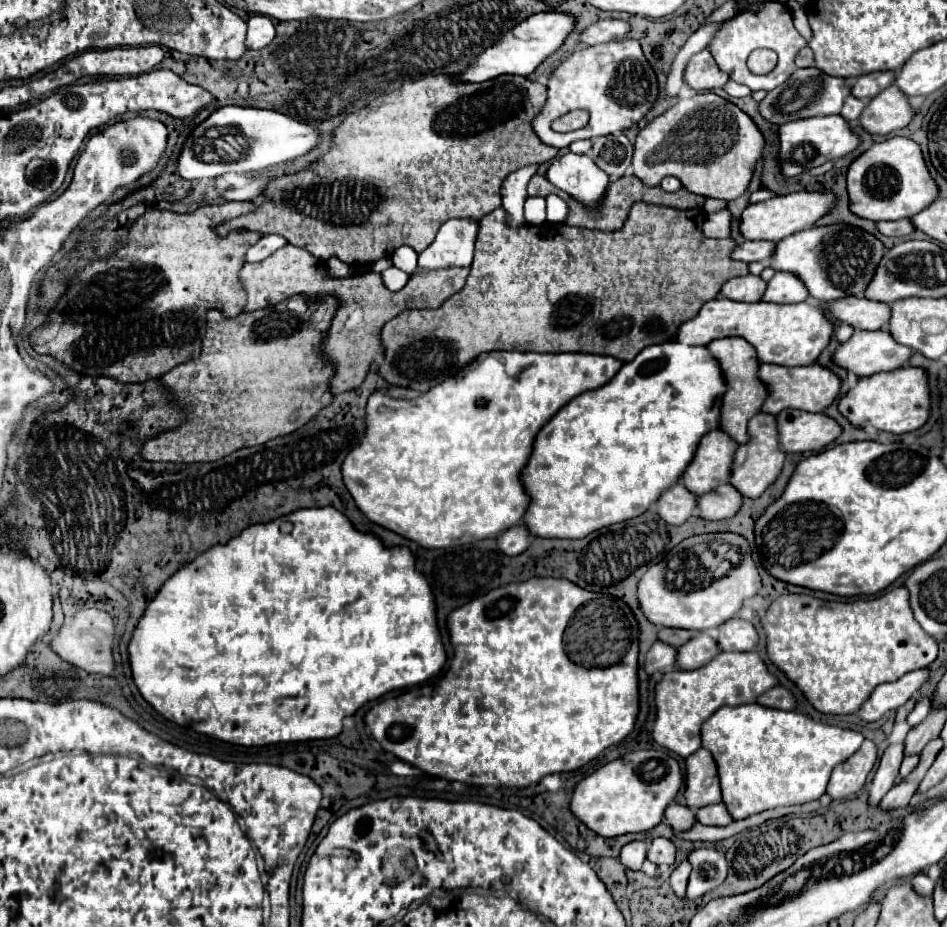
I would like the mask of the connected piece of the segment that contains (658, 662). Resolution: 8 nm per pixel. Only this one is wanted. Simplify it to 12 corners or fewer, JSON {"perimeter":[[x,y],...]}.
{"perimeter":[[655,642],[645,656],[647,674],[671,668],[677,660],[673,646]]}

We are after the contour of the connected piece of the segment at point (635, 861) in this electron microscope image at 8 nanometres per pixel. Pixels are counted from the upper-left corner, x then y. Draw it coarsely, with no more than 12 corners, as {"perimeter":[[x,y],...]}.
{"perimeter":[[629,842],[621,850],[621,864],[641,870],[645,842]]}

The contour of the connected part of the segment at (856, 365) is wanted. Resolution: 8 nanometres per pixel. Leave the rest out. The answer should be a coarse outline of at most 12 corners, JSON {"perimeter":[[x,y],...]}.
{"perimeter":[[855,330],[835,366],[863,378],[897,370],[913,350],[887,330]]}

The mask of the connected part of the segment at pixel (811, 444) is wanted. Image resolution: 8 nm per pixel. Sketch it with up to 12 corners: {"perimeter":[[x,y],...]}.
{"perimeter":[[825,414],[775,416],[785,454],[821,452],[841,436]]}

